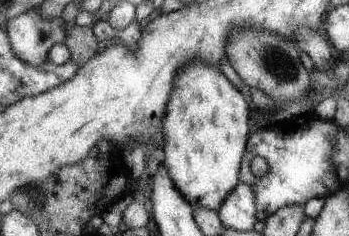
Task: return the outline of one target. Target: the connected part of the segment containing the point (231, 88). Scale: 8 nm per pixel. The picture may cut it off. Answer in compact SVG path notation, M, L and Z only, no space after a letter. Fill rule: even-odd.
M195 59L193 63L189 63L189 65L185 65L179 73L177 73L177 85L173 87L175 91L173 91L173 99L169 101L169 107L167 107L167 113L165 113L164 119L164 127L163 135L164 137L164 145L163 150L165 153L165 165L169 169L169 173L172 176L173 183L176 183L177 187L180 188L181 193L185 195L185 199L192 203L194 208L199 209L199 207L207 207L207 209L215 210L218 212L219 209L223 206L225 199L228 199L228 196L232 194L235 190L235 187L238 187L241 180L241 169L243 164L243 159L246 151L248 150L248 142L250 139L250 135L253 131L252 126L252 111L251 111L251 102L248 97L248 93L246 90L237 91L237 87L219 71L219 68L215 68L211 63L205 63L205 61L201 61L201 59Z

